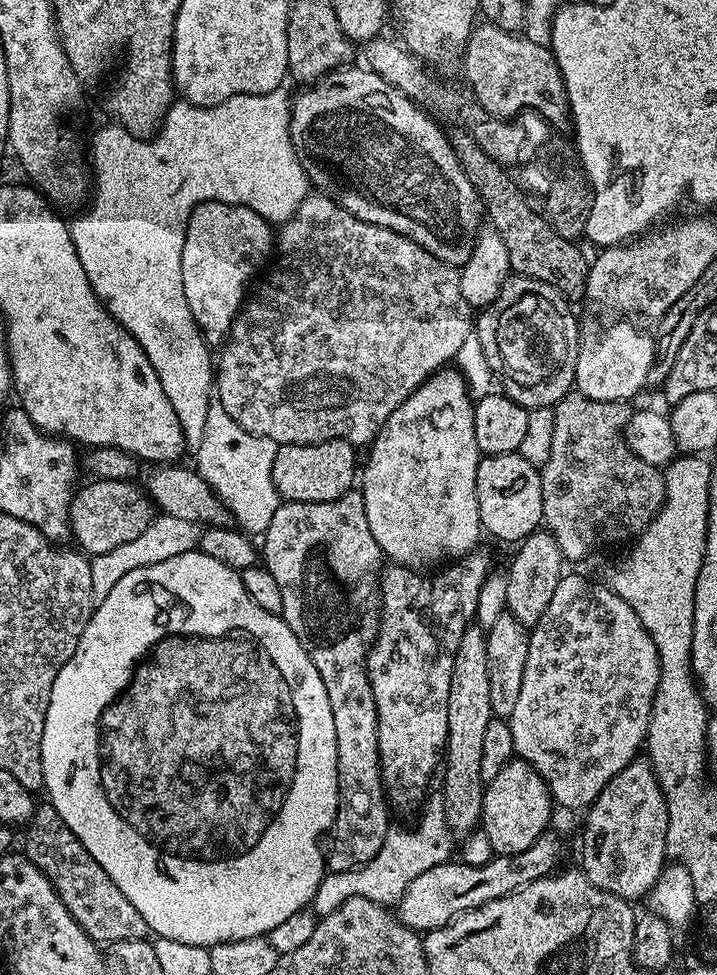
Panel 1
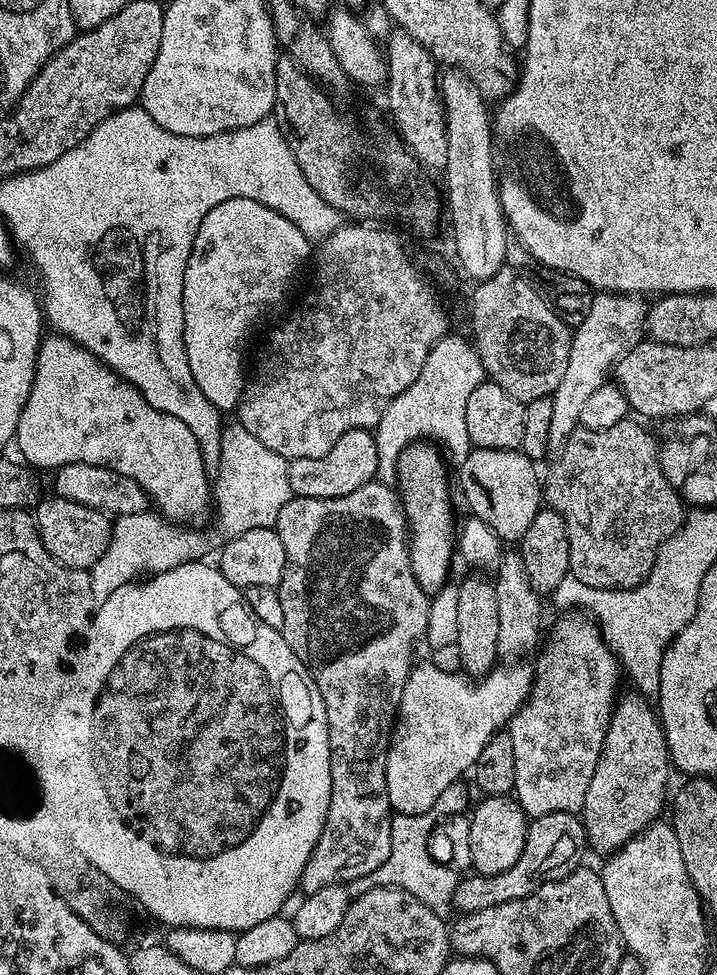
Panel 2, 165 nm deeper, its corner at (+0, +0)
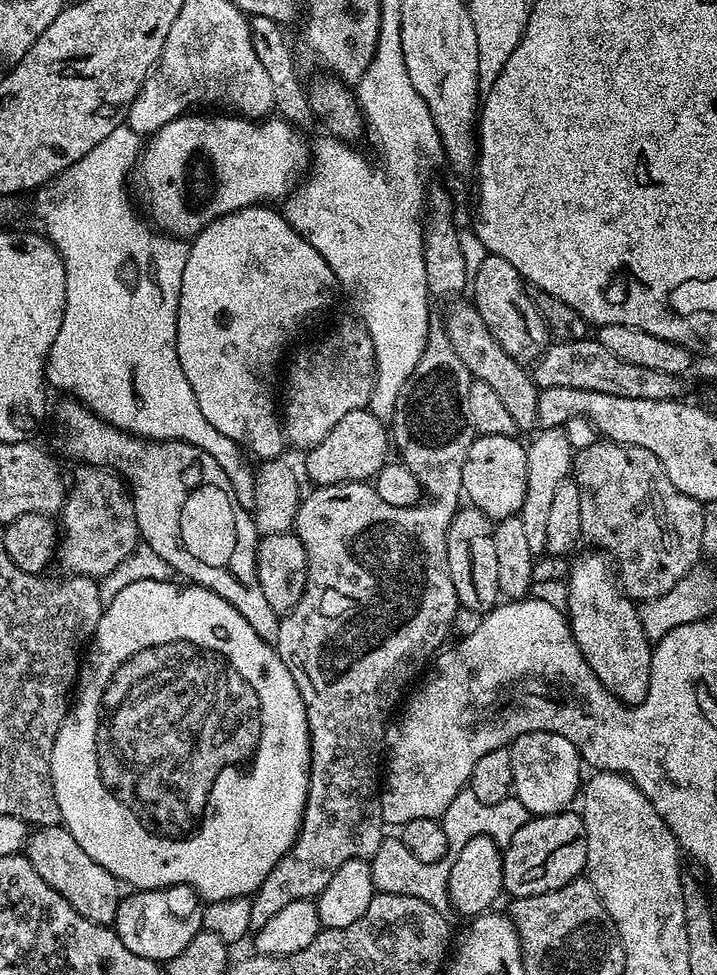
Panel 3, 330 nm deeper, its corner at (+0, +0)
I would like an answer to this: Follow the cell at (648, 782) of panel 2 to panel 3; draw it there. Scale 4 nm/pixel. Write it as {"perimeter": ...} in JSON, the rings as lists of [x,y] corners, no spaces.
{"perimeter":[[[588,550],[572,564],[566,575],[568,606],[566,615],[574,642],[594,674],[617,696],[621,704],[640,704],[650,690],[653,645],[644,632],[639,607],[620,587],[614,564],[603,551]]]}

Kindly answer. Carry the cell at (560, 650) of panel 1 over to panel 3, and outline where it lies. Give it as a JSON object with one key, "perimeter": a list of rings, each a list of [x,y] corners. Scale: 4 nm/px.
{"perimeter":[[[531,732],[522,734],[511,745],[514,762],[512,790],[515,799],[526,806],[532,816],[552,816],[555,812],[567,812],[573,807],[572,799],[577,799],[582,788],[582,761],[579,750],[562,738],[562,734],[553,732]]]}

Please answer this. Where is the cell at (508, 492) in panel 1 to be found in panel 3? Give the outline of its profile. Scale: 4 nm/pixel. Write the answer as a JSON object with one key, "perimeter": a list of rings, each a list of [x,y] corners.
{"perimeter":[[[482,436],[473,439],[470,450],[466,450],[466,462],[462,462],[463,495],[471,507],[482,510],[493,522],[519,516],[522,502],[526,502],[526,470],[528,469],[528,450],[519,444],[516,436]]]}

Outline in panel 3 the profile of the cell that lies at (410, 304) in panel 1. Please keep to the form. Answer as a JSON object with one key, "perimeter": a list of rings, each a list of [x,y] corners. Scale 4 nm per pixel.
{"perimeter":[[[359,319],[344,320],[329,336],[321,338],[317,344],[304,348],[288,364],[288,373],[282,376],[282,423],[287,443],[301,450],[318,446],[350,410],[368,408],[372,396],[372,385],[376,378],[376,355],[370,334]]]}

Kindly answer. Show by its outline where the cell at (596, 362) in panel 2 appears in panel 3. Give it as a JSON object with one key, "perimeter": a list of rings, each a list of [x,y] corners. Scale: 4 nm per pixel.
{"perimeter":[[[563,427],[545,428],[537,431],[532,438],[532,444],[527,445],[526,502],[522,502],[519,516],[522,518],[526,543],[529,544],[532,553],[540,554],[547,546],[546,526],[548,526],[549,509],[552,507],[554,494],[557,493],[562,481],[569,479],[574,468],[574,450],[570,446],[570,438],[566,438]]]}

